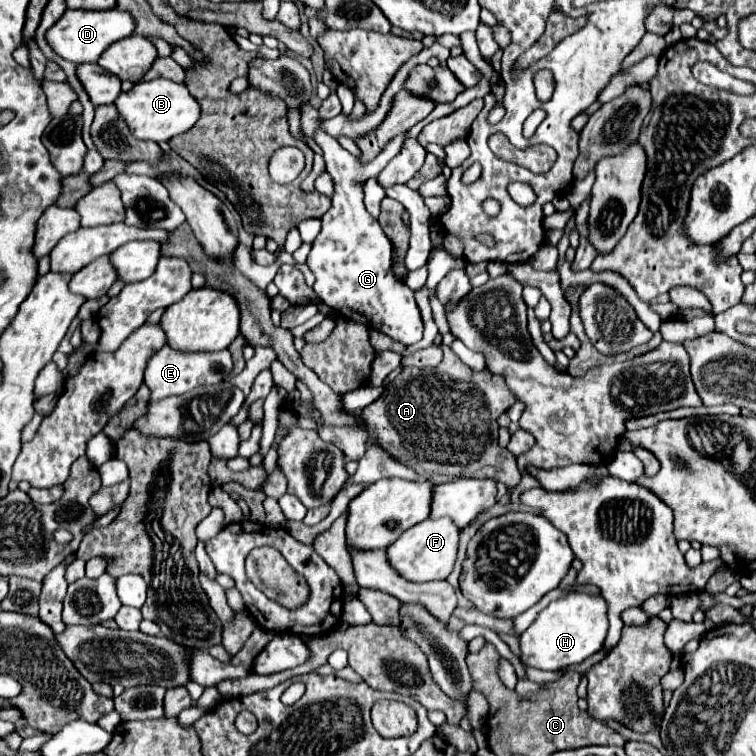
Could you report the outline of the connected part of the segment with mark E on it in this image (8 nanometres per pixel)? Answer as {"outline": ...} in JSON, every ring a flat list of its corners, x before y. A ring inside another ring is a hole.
{"outline":[[164,345,154,357,150,357,146,373,144,373,144,383,150,389,150,401,160,401,172,395,182,395,202,385,220,383,228,371,230,371,230,351,228,349,222,353,178,353,170,349,168,345]]}

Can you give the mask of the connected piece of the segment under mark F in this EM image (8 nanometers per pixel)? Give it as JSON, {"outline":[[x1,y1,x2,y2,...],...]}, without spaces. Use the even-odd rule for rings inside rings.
{"outline":[[426,519,410,529,406,529,388,549,388,563,398,571,400,577,414,583,434,581,434,579,446,579,454,567,456,551,458,551,458,527,448,519]]}

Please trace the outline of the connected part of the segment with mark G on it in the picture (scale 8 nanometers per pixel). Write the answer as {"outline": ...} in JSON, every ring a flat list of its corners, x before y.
{"outline":[[322,127,316,129,314,141,324,153,326,169,334,179,336,193,332,195,332,207,322,217,322,231,316,237,316,243,312,243,306,265,316,277,314,291,338,313,338,317,358,319,370,329,380,331,394,341,412,345,424,331,414,291,396,279,392,271,392,243,382,231,380,223,364,209,362,203,362,181,376,177,388,165,388,161,400,151,406,135,408,133,396,135,384,147,384,151,374,161,370,161,370,165,362,165]]}

